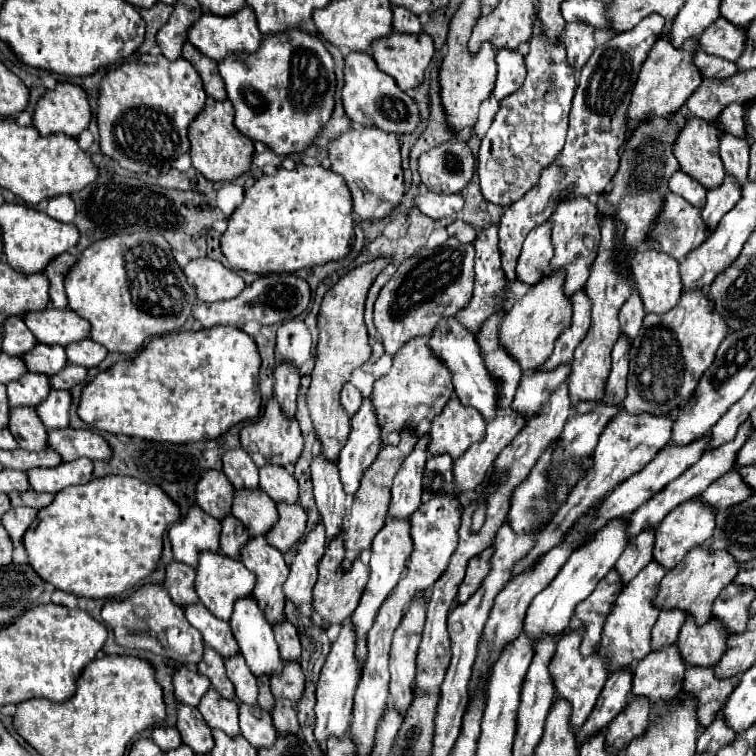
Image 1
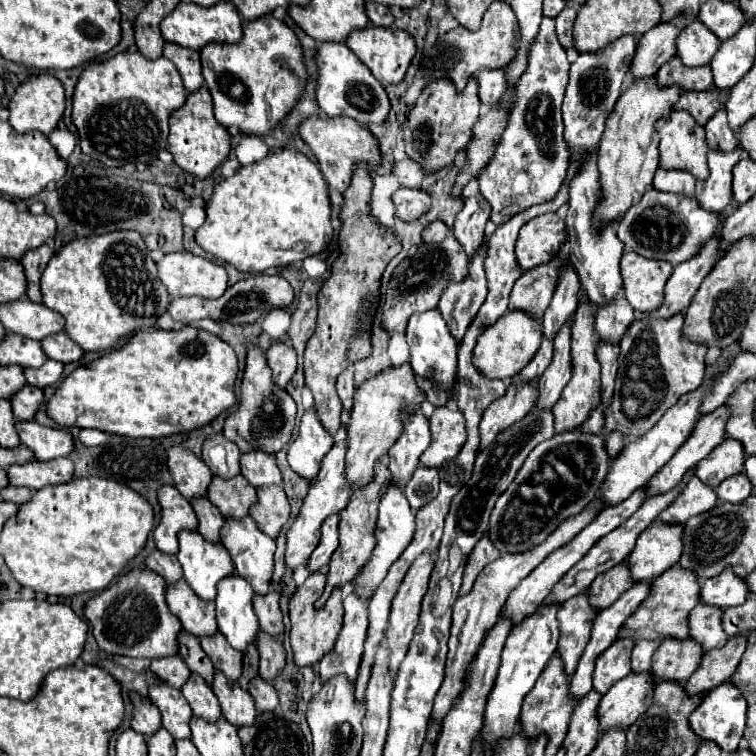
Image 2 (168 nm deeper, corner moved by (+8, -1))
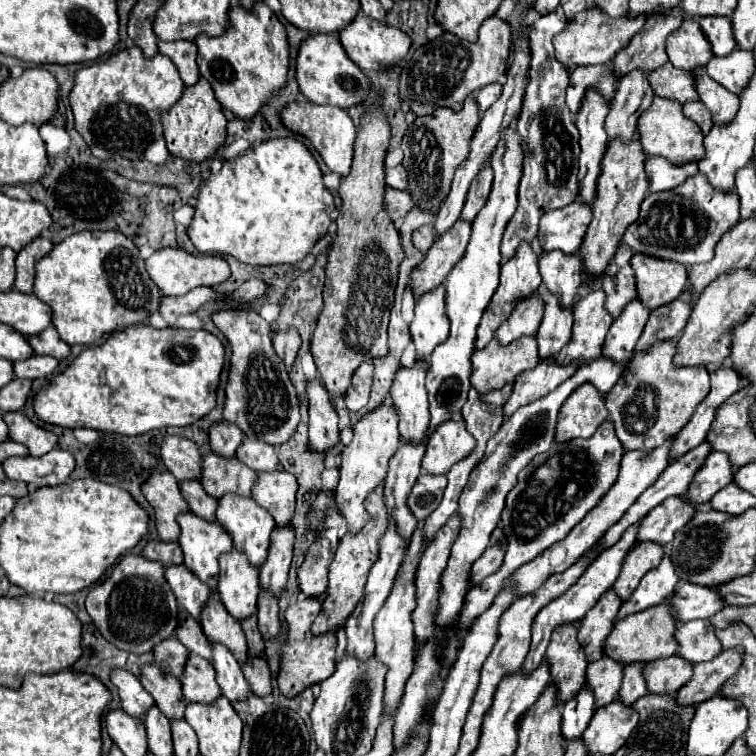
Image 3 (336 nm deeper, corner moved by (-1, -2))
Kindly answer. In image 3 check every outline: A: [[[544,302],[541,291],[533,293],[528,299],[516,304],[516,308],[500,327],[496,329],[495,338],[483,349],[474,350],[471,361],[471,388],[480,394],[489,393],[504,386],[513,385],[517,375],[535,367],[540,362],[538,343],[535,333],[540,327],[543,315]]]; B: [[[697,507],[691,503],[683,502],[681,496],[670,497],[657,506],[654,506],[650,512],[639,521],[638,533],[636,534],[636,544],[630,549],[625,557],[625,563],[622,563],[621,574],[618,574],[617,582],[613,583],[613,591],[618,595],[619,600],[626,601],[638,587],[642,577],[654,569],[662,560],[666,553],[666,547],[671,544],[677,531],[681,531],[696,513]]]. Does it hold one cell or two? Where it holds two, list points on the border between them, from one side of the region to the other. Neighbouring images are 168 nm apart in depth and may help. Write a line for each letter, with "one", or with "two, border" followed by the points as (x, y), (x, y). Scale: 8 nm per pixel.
A: two, border (534, 336), (525, 334), (515, 341), (504, 345), (500, 344), (496, 338)
B: two, border (636, 544), (638, 542), (650, 541), (656, 542), (664, 548)

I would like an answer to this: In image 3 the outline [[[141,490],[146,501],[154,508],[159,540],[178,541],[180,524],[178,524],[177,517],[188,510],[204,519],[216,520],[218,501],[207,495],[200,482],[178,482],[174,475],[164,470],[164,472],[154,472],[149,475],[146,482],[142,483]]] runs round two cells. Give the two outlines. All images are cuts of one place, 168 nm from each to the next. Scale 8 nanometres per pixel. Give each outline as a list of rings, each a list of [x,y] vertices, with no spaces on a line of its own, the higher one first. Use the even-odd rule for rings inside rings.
[[[169,471],[154,472],[141,485],[142,495],[154,508],[159,540],[178,541],[180,524],[177,517],[189,510],[180,494],[179,482]]]
[[[179,482],[180,494],[189,505],[189,510],[202,518],[216,520],[216,498],[207,495],[200,482]]]

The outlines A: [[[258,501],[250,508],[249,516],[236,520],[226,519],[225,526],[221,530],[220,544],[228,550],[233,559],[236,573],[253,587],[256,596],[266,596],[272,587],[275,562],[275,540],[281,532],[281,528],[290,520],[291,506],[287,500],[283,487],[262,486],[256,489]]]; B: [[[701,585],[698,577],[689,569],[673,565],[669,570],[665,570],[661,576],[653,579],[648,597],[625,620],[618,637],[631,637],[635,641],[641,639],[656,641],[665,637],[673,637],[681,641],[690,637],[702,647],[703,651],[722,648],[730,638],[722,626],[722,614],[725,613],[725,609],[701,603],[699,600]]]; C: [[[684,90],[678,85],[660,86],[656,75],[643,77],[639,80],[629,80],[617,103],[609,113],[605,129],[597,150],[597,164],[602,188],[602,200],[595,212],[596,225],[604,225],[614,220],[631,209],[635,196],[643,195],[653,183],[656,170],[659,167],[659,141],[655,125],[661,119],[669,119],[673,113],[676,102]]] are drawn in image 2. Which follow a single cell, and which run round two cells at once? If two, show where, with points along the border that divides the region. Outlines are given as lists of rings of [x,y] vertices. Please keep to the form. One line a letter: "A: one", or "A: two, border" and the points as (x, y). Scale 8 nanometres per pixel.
A: two, border (250, 515), (256, 525), (274, 540)
B: two, border (700, 603), (689, 611), (689, 636)
C: one

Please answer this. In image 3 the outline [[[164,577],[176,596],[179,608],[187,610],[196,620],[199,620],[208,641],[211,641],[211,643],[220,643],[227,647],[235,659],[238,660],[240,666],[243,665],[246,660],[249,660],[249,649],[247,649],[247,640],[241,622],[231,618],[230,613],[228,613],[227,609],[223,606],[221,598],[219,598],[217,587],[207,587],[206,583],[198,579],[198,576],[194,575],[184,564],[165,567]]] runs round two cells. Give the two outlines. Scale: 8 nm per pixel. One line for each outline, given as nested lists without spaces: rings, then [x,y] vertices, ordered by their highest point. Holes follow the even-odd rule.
[[[184,564],[165,567],[164,577],[177,599],[179,608],[199,620],[203,607],[210,600],[211,588],[206,586]]]
[[[217,587],[211,588],[210,600],[199,615],[199,623],[208,641],[227,647],[240,666],[249,660],[249,649],[241,622],[231,618],[219,598]]]

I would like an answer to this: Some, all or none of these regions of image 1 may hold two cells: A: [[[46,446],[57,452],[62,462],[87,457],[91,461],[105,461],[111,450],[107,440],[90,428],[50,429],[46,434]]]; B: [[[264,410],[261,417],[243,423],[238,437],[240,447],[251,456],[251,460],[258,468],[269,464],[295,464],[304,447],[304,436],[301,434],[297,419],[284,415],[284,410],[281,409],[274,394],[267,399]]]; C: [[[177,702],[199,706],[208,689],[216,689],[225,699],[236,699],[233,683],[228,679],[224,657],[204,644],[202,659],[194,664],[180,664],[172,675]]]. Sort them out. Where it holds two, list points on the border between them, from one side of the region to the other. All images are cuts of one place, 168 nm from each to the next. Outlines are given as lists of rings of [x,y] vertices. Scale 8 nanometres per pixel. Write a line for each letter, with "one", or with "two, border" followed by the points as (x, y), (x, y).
A: one
B: one
C: two, border (195, 665), (208, 679), (212, 687)

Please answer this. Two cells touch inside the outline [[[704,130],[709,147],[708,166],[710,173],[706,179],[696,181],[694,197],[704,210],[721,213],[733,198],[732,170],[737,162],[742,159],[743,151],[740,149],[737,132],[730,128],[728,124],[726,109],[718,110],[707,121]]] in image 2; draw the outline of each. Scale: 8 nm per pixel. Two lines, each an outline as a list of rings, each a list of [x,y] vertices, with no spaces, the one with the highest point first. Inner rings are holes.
[[[724,108],[707,121],[704,130],[709,151],[729,153],[740,147],[737,132],[730,128]]]
[[[709,151],[709,177],[696,181],[694,197],[704,210],[721,213],[733,198],[732,170],[743,157],[743,151],[725,153]]]

